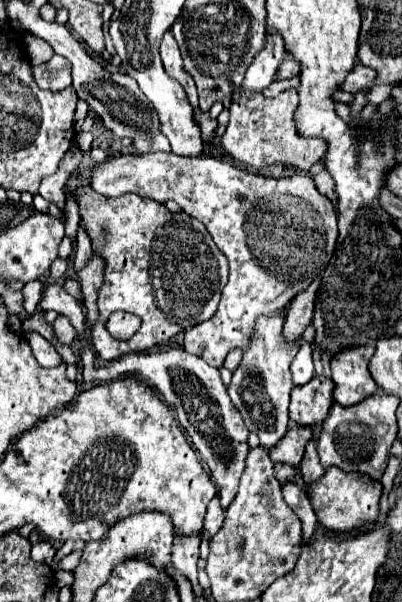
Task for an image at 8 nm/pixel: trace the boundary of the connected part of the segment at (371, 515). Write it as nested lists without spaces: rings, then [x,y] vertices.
[[[281,465],[275,471],[275,477],[281,481],[281,485],[295,483],[301,491],[305,491],[307,497],[311,499],[311,505],[313,505],[313,511],[315,511],[319,523],[331,531],[349,531],[349,529],[357,529],[357,527],[369,527],[375,523],[375,519],[379,515],[379,499],[381,499],[383,487],[379,481],[373,481],[367,475],[353,475],[353,473],[339,471],[339,467],[329,467],[321,475],[321,479],[317,479],[315,483],[309,485],[303,481],[299,467]]]

